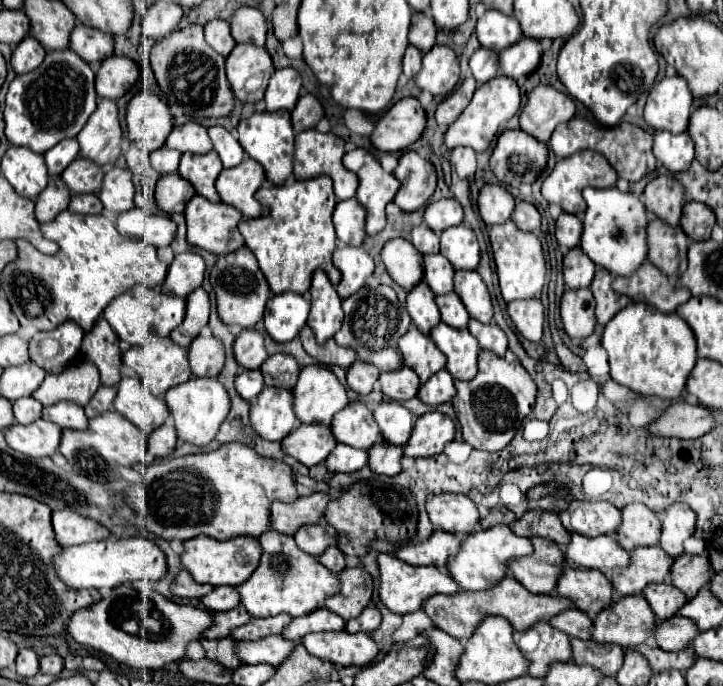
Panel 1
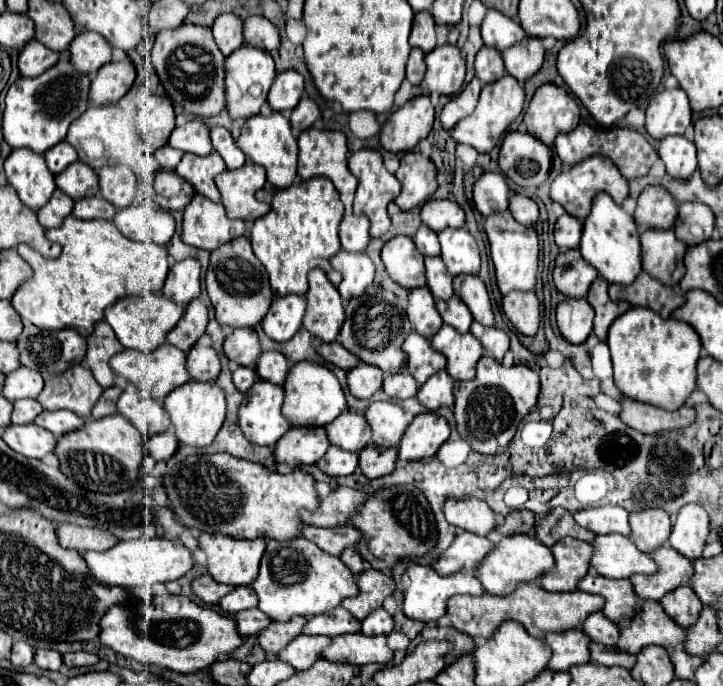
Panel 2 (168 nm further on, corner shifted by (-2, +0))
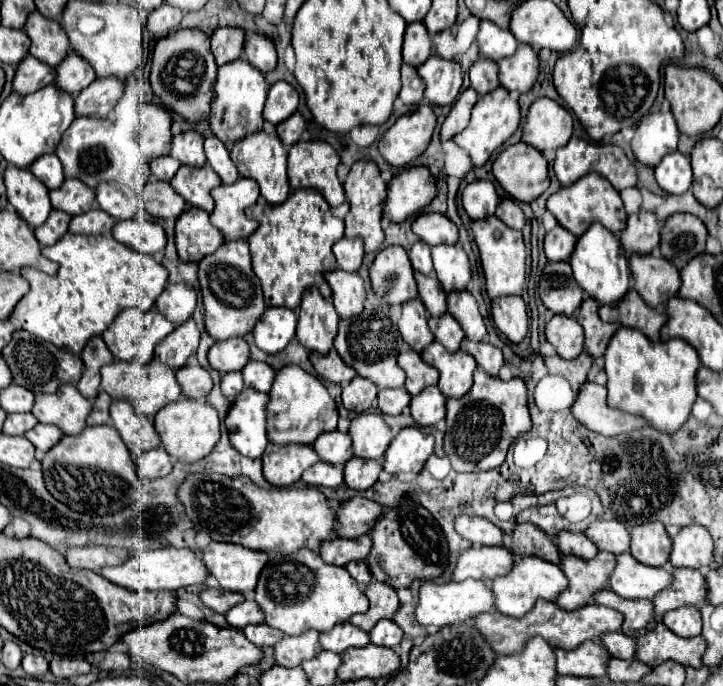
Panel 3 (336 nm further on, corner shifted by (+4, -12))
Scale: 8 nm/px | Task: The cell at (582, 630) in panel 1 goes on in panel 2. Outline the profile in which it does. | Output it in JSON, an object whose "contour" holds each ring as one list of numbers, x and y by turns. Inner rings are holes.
{"contour":[[601,612,589,614,587,620,581,624,581,630,593,642,599,642,599,644,605,644,605,646,617,644,617,626,611,620,607,620]]}

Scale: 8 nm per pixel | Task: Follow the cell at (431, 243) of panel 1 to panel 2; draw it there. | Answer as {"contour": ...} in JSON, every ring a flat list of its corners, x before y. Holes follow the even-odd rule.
{"contour":[[425,224,417,230,417,234,413,236,413,242,423,252,423,256,439,256,437,232,433,232,431,228,427,228]]}

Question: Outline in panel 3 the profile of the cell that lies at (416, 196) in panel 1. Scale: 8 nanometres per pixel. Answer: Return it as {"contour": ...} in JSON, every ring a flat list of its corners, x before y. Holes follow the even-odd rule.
{"contour":[[413,166,401,170,387,184,387,200,383,214,391,222,403,222,421,212,435,198,435,178,429,168]]}

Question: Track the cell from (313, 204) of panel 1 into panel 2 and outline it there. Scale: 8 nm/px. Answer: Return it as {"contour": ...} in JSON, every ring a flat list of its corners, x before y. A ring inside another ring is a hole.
{"contour":[[315,176,309,182,303,180,289,188,275,190,271,198,271,212,257,218,251,230,253,252,267,268,275,296,303,296,307,292,307,274,313,268,325,270,327,278,335,286,341,282,341,274,329,266,329,258,341,250,337,228,343,212,345,208,339,200,339,192,325,176]]}

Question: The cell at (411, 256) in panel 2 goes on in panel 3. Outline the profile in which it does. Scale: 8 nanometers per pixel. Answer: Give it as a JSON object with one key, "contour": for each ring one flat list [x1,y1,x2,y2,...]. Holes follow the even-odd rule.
{"contour":[[387,246,369,268,373,294,387,304,405,304,417,298,413,268,405,248]]}

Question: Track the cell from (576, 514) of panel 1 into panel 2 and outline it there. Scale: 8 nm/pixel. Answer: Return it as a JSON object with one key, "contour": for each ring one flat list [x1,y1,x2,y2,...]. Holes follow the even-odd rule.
{"contour":[[599,506,599,508,587,508,573,514,573,520,595,532,595,534,623,534,629,536,629,522,627,522,627,510,621,506]]}

